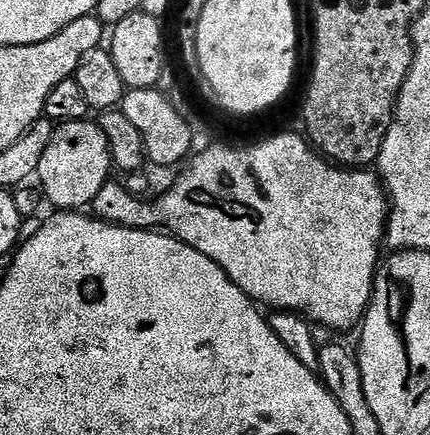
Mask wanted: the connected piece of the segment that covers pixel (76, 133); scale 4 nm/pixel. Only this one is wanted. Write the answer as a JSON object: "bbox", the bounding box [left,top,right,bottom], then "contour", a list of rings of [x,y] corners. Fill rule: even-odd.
{"bbox":[36,118,113,210],"contour":[[[86,118],[54,127],[51,142],[47,142],[47,150],[43,150],[43,159],[39,161],[36,179],[41,180],[41,188],[45,191],[46,198],[54,204],[54,209],[85,210],[92,205],[95,194],[99,194],[99,190],[103,190],[103,186],[110,183],[109,172],[113,171],[113,159],[107,146],[107,134],[103,134],[103,130],[96,122]]]}

